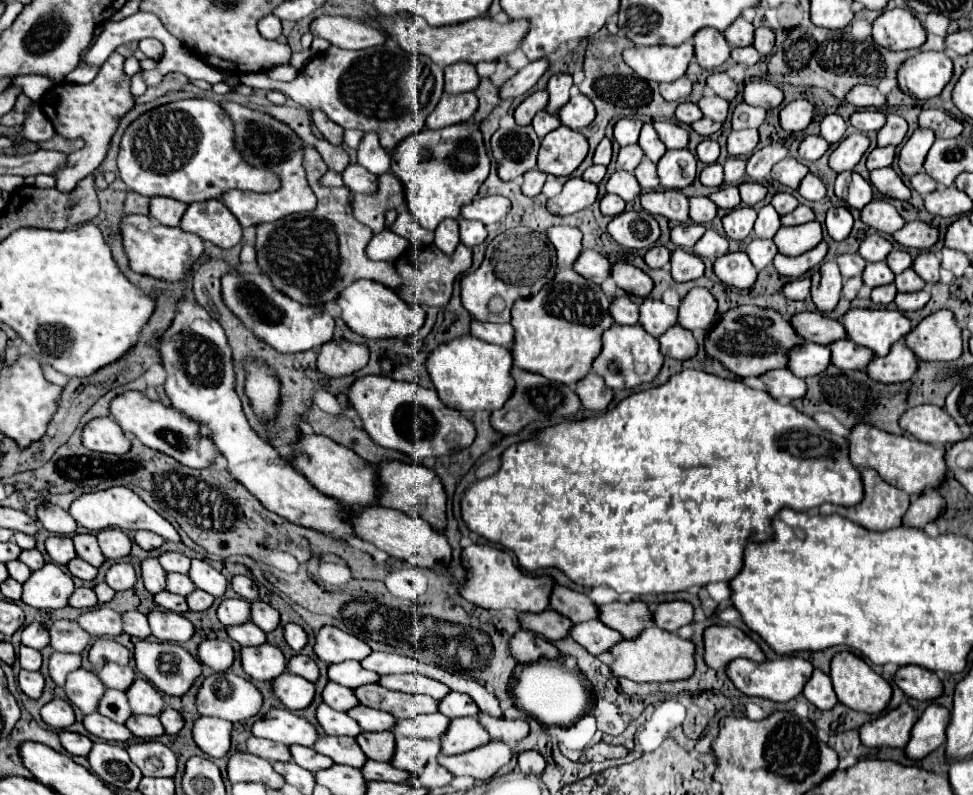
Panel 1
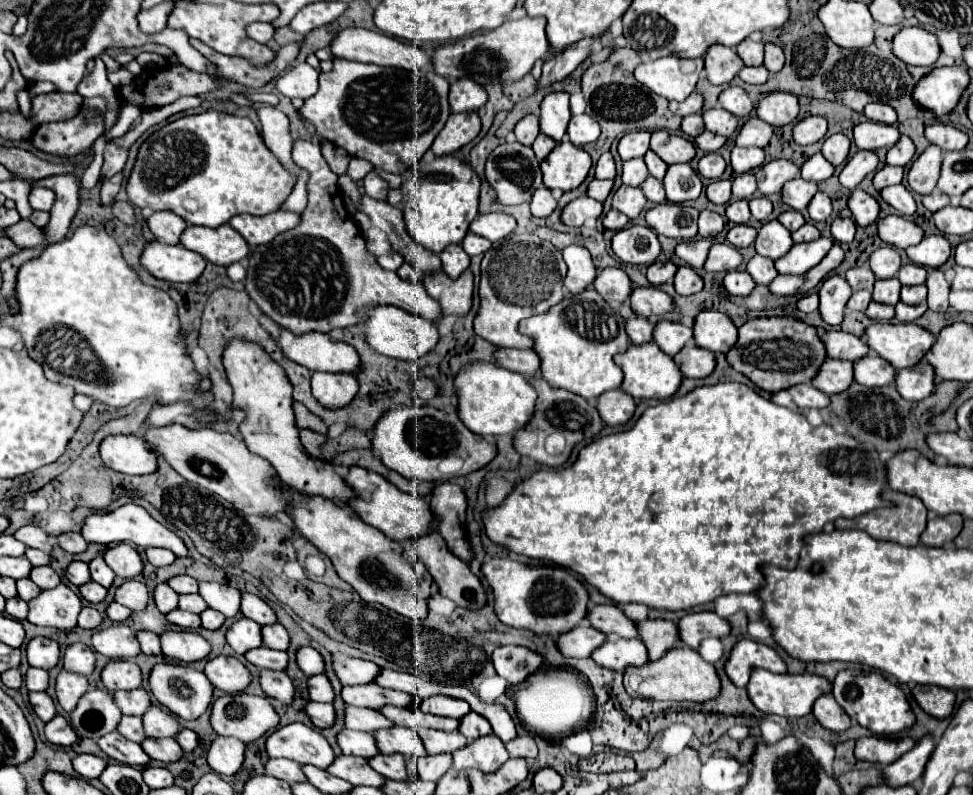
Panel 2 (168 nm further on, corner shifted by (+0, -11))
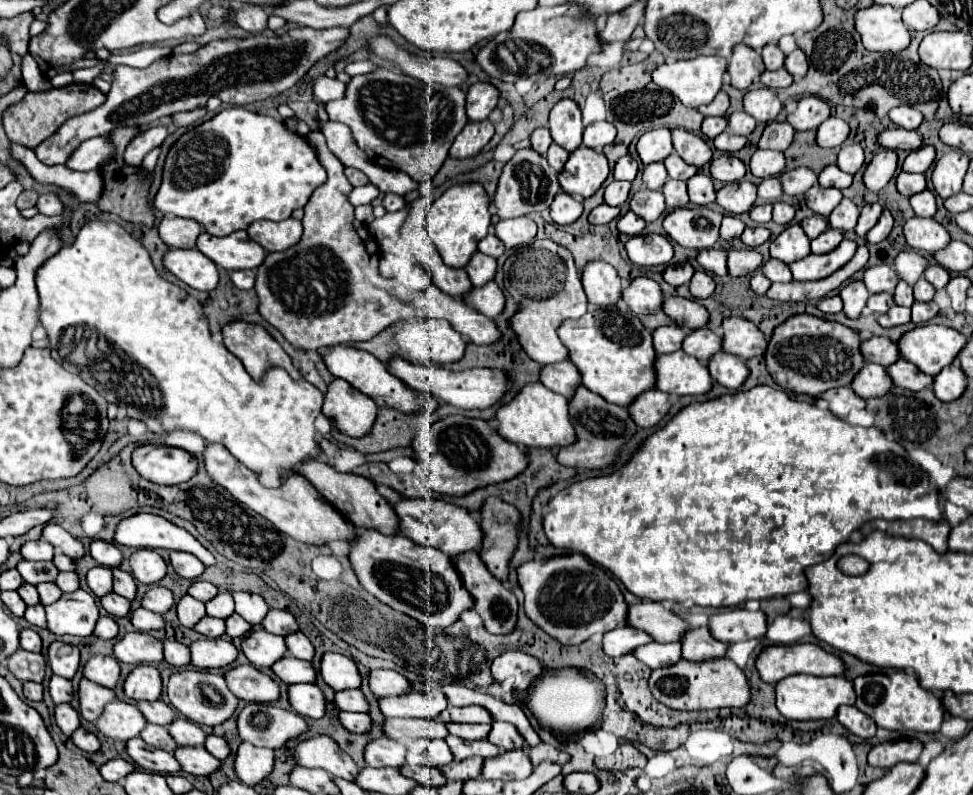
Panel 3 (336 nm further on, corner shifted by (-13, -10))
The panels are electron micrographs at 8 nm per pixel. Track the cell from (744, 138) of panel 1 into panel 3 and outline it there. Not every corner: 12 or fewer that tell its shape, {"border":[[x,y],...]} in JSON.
{"border":[[755,150],[749,164],[753,176],[777,176],[785,168],[783,152]]}

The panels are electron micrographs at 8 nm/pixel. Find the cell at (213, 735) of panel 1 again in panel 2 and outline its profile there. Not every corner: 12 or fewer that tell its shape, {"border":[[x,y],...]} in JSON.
{"border":[[218,737],[208,765],[224,777],[242,769],[246,743]]}

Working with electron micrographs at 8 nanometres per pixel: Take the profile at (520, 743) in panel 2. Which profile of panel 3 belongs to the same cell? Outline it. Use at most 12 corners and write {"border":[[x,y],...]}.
{"border":[[545,742],[529,748],[533,766],[545,760],[565,764],[569,754]]}

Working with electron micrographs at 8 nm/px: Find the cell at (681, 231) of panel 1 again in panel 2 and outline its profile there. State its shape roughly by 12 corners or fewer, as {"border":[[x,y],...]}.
{"border":[[710,239],[682,241],[676,255],[694,269],[708,257]]}

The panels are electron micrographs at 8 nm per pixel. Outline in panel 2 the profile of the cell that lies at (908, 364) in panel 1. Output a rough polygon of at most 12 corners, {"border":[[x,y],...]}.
{"border":[[926,359],[898,371],[896,387],[908,401],[936,391],[938,377]]}

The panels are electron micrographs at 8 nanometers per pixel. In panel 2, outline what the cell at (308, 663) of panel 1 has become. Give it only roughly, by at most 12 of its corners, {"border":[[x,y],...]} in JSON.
{"border":[[326,675],[310,677],[312,701],[332,703],[332,689]]}

